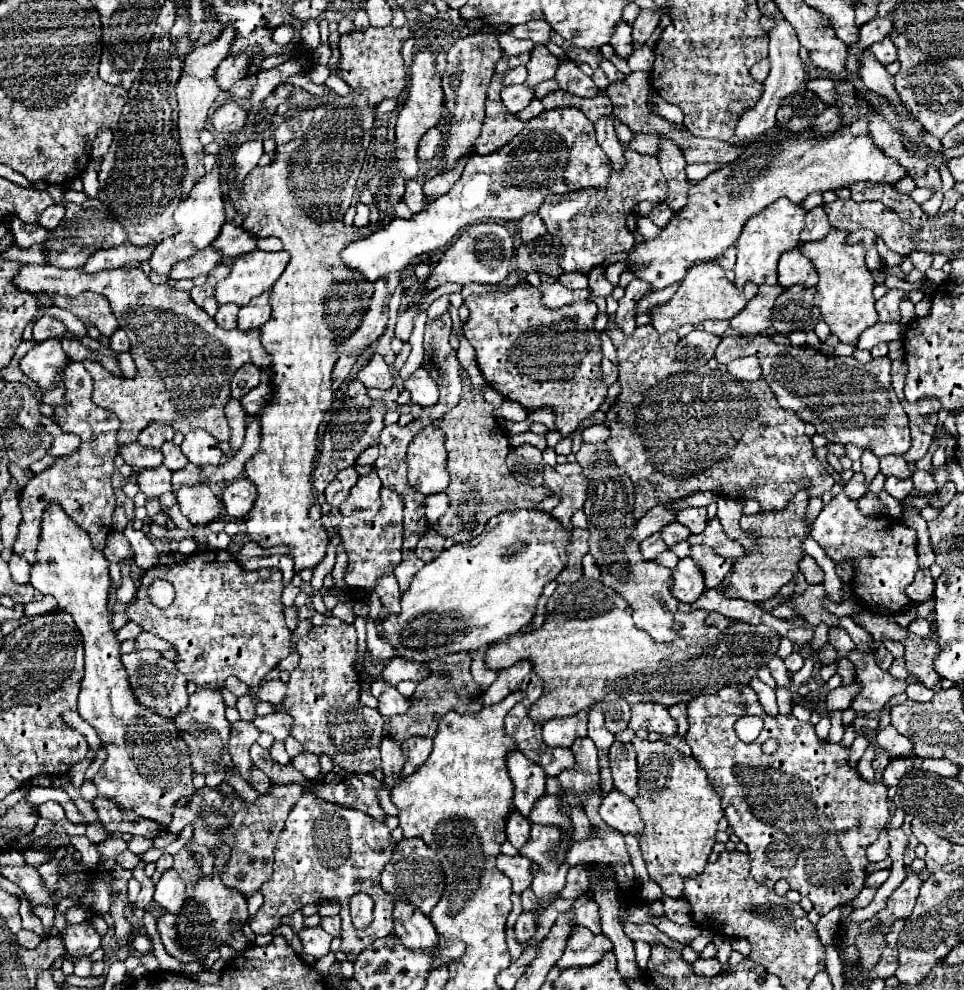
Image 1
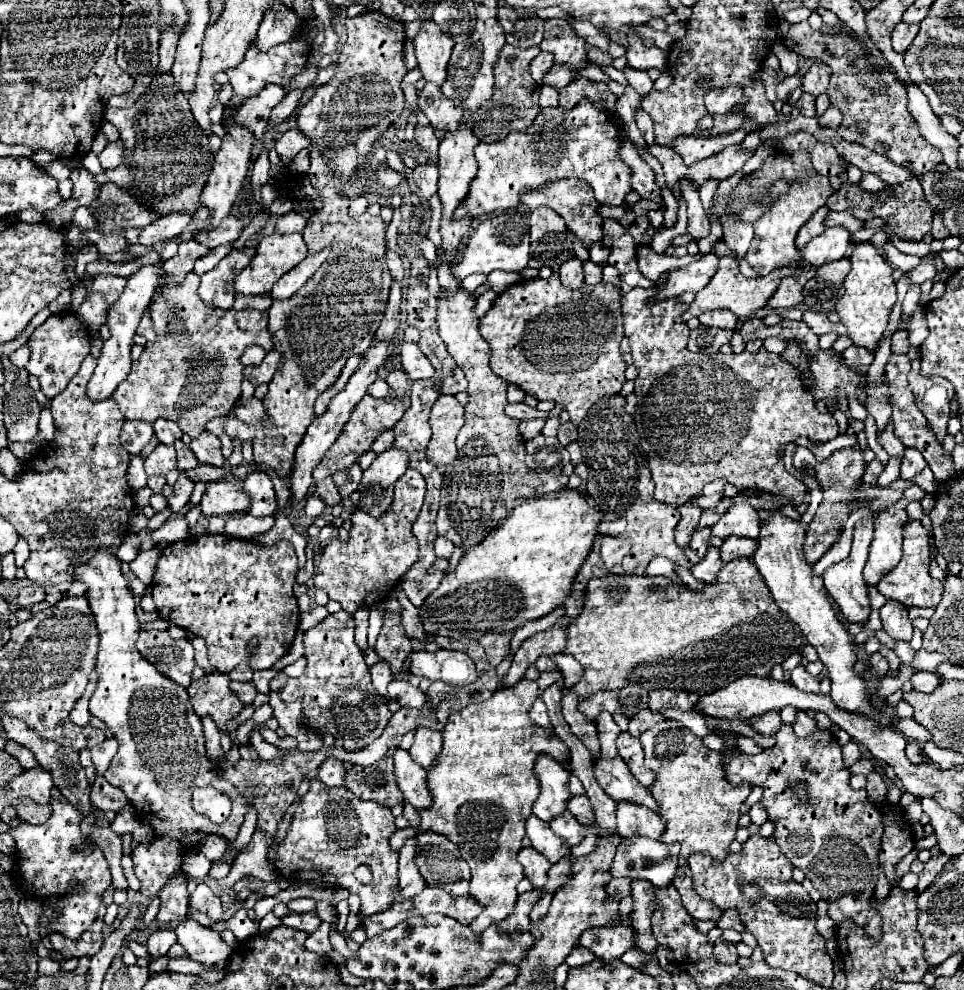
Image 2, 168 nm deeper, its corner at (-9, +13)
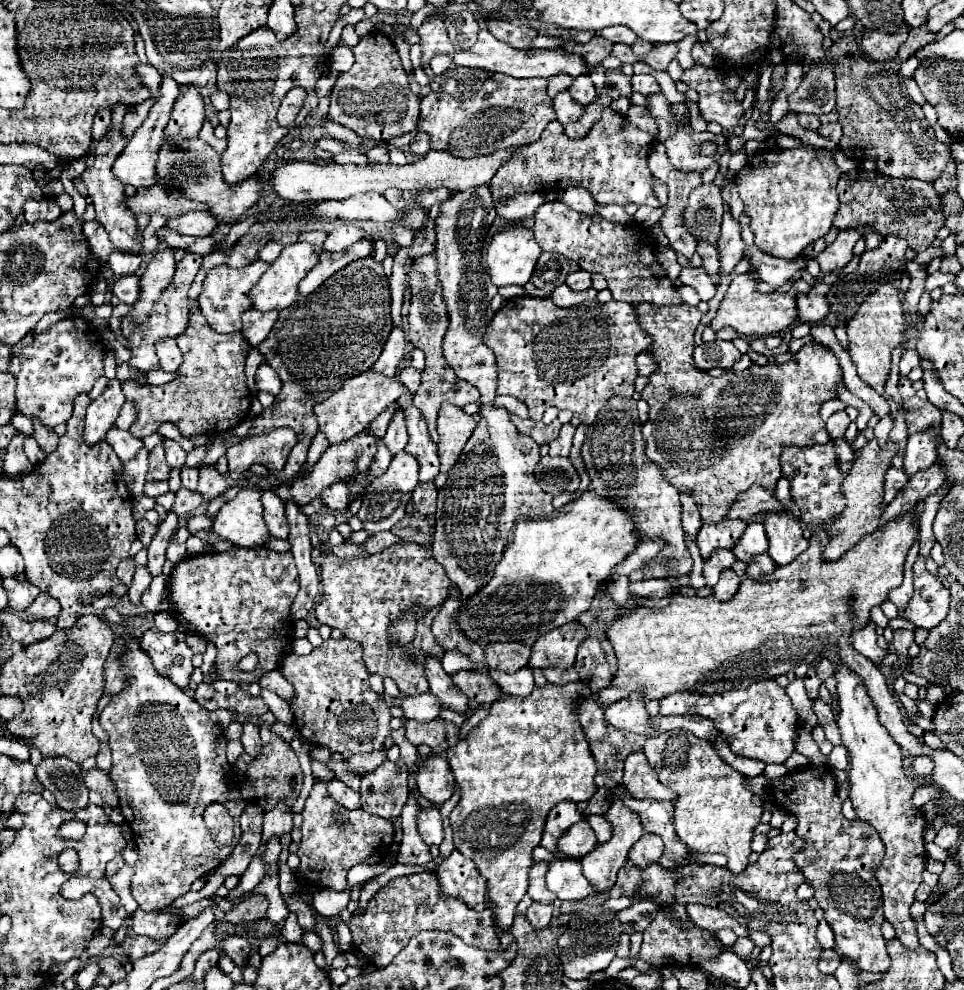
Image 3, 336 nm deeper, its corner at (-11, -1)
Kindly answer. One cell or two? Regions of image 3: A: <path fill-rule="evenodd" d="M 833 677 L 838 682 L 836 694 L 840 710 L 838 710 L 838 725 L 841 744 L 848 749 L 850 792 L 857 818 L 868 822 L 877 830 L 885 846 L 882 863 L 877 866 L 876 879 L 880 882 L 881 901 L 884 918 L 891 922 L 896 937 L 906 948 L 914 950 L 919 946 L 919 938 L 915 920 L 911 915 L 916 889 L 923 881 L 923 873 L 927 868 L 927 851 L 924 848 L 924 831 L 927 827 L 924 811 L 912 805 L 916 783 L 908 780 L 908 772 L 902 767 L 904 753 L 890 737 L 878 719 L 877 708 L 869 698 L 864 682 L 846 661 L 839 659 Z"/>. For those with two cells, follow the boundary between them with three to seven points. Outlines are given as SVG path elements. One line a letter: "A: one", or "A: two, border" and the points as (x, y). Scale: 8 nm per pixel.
A: one

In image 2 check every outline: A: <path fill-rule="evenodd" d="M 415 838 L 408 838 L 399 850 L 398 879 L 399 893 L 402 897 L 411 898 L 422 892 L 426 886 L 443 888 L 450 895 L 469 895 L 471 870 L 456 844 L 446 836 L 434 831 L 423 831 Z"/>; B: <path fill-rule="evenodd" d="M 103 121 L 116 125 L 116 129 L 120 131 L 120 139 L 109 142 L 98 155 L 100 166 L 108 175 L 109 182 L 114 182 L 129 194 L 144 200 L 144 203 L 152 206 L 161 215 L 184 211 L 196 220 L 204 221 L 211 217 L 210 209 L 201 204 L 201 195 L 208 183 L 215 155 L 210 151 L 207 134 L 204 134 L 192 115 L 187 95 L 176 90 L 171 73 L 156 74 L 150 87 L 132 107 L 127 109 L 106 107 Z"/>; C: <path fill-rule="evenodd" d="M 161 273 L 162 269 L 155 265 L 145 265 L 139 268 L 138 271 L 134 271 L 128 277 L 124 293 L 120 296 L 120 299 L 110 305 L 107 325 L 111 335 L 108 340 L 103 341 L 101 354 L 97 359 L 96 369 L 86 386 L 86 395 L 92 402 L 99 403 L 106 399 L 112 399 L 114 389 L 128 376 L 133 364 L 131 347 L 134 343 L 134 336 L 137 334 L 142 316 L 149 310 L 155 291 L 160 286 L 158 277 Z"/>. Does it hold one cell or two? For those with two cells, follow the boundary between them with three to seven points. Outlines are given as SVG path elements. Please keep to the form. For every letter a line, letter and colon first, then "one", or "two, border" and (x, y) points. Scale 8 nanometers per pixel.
A: two, border (415, 837), (416, 854), (414, 862), (419, 874), (427, 885)
B: two, border (120, 138), (124, 145), (124, 162), (105, 171)
C: one

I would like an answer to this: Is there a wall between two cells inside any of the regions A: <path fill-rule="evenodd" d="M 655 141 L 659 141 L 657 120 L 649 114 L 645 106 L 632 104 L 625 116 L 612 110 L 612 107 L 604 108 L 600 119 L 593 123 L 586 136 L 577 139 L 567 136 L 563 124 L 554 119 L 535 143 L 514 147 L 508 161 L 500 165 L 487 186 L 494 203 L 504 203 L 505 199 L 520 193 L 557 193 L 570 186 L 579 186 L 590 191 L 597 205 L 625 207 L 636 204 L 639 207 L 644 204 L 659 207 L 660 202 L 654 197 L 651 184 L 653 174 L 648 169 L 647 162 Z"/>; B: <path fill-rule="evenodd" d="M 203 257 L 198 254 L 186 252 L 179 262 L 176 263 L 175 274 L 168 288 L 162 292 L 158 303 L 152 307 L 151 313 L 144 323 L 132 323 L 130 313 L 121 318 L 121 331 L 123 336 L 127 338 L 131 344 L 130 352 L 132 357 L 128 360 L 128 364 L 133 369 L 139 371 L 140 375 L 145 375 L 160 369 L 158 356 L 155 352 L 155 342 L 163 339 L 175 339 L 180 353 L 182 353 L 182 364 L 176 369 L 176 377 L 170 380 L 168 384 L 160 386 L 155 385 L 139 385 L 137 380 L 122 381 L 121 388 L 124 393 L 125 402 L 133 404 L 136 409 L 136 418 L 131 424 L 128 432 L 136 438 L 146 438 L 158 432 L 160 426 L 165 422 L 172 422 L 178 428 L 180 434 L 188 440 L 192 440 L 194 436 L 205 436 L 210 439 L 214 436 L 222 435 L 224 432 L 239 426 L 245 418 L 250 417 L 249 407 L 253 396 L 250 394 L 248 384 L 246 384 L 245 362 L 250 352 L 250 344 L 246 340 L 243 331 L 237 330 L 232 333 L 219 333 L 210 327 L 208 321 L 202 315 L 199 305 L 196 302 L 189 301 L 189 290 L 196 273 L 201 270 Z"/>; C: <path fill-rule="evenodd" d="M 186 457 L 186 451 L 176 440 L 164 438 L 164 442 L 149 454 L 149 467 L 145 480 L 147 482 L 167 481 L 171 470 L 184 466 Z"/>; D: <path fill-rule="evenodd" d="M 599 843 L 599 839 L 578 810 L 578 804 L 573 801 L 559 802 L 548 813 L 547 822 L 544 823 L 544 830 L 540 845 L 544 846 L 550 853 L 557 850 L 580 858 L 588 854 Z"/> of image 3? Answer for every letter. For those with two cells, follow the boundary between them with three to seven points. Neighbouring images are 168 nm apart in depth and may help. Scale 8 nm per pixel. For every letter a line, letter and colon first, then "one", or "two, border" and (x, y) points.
A: two, border (625, 114), (640, 130), (645, 131), (655, 140)
B: two, border (190, 302), (188, 305), (186, 327), (174, 338)
C: two, border (162, 445), (165, 462), (171, 469)
D: two, border (583, 818), (573, 823), (559, 837), (556, 842), (557, 849)

